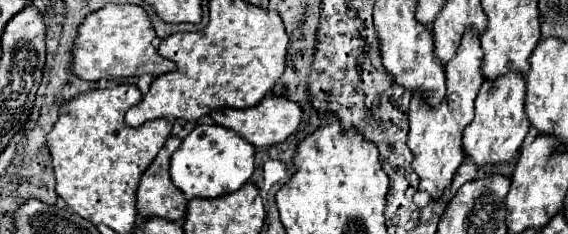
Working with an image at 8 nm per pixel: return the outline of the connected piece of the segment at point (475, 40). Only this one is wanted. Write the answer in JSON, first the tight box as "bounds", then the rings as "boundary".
{"bounds":[407,30,485,200],"boundary":[[[467,30],[461,46],[453,58],[445,66],[445,76],[447,76],[447,96],[441,100],[439,106],[429,108],[425,106],[423,98],[419,94],[413,94],[411,106],[409,106],[409,138],[407,146],[411,148],[415,160],[413,160],[413,170],[421,178],[419,190],[425,190],[431,194],[431,200],[439,200],[445,192],[445,188],[451,184],[457,168],[461,166],[465,154],[461,146],[461,136],[465,126],[473,120],[473,102],[475,96],[485,82],[481,74],[481,60],[483,60],[483,50],[479,46],[479,34],[477,30]]]}

